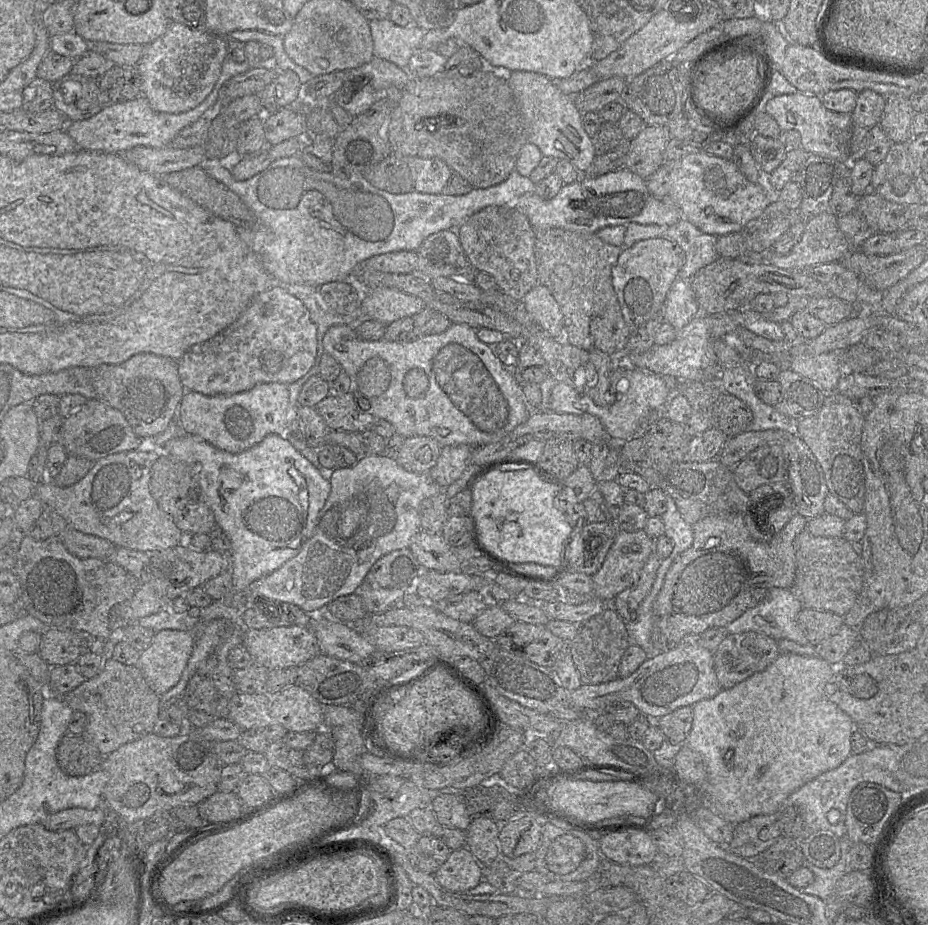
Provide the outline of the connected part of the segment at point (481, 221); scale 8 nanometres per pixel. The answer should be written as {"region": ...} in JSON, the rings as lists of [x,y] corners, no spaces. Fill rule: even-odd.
{"region":[[[513,205],[485,207],[462,223],[457,233],[471,263],[478,271],[491,274],[503,293],[516,300],[523,300],[525,294],[538,283],[535,229],[527,216]]]}

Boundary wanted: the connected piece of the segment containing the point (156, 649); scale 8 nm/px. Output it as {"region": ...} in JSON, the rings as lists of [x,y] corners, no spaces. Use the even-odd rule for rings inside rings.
{"region":[[[190,631],[155,632],[150,646],[140,652],[137,666],[156,694],[162,695],[178,683],[194,644]]]}

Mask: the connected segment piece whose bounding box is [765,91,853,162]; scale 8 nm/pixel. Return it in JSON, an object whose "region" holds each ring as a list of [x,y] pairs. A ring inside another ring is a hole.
{"region":[[[800,91],[772,97],[767,101],[765,111],[775,119],[783,133],[797,130],[801,135],[801,146],[808,153],[850,162],[851,114],[831,111],[823,105],[820,96]]]}

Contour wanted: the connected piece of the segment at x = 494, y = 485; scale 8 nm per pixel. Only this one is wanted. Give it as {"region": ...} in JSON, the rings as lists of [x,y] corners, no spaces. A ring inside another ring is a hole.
{"region":[[[493,469],[473,478],[466,489],[471,495],[469,518],[474,520],[478,540],[486,550],[520,563],[559,563],[561,549],[575,527],[555,505],[560,490],[555,484],[543,481],[530,469]]]}

